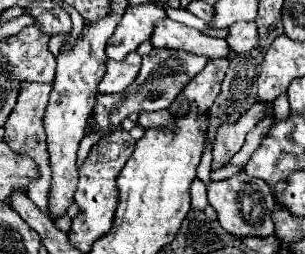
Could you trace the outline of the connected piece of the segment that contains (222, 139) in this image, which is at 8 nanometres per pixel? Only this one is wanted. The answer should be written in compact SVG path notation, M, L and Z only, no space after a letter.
M256 103L256 105L252 105L250 111L246 111L246 115L240 117L238 123L228 123L228 125L222 123L216 131L216 141L213 143L212 169L223 167L234 153L238 153L246 139L246 133L252 131L256 127L256 123L268 115L274 117L272 105Z

